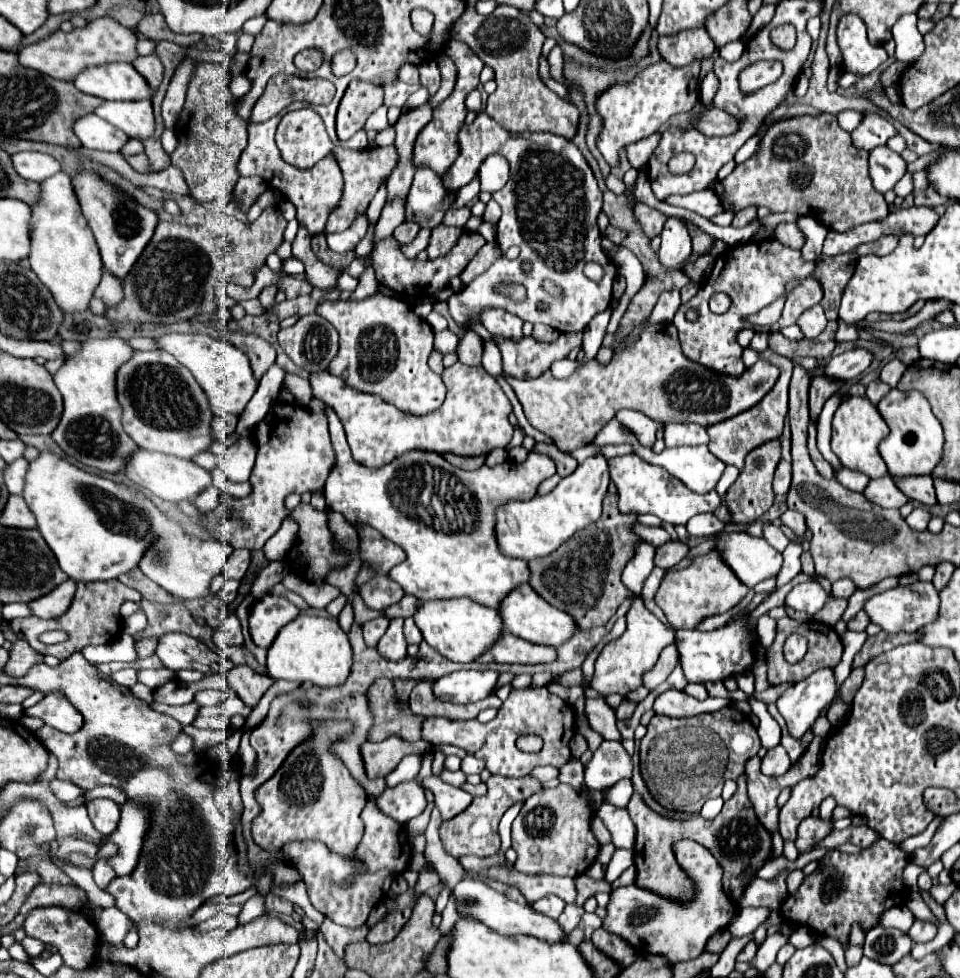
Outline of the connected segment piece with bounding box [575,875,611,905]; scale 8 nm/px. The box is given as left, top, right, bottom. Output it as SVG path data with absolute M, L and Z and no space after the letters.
M579 875L579 877L575 879L575 885L577 885L577 899L575 899L577 905L583 905L587 897L593 897L593 895L597 895L597 893L601 893L601 891L607 893L607 895L611 893L611 885L609 885L609 883L589 879L587 875Z

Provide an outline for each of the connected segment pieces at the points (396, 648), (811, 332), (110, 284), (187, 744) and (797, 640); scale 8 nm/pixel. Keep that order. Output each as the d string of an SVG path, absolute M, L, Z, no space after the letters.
M401 617L391 619L385 635L377 643L377 651L383 659L405 659L407 655L407 641L403 635L403 621Z
M815 305L815 307L807 309L807 311L805 311L805 313L799 317L797 325L803 329L805 337L817 337L817 335L819 335L819 333L825 329L827 319L825 319L823 309L821 309L819 305Z
M105 271L99 287L95 289L95 297L93 297L89 309L95 315L105 315L105 311L109 307L115 307L115 303L121 301L121 297L123 297L123 285L121 285L121 281Z
M181 733L175 741L173 741L173 751L175 753L181 753L181 751L191 751L193 749L193 737L187 735L187 733Z
M791 635L787 641L785 641L785 659L789 661L789 663L797 663L803 655L805 655L805 651L807 651L807 641L805 641L805 637L801 637L801 635Z

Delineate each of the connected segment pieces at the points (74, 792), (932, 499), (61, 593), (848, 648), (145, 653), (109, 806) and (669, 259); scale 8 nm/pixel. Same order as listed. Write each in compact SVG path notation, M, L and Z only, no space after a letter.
M53 779L51 781L51 791L57 795L57 799L61 799L63 803L71 803L79 797L83 797L81 787L69 783L69 781L61 781L61 779Z
M901 477L895 479L897 487L911 499L917 501L925 507L933 507L937 505L937 497L935 497L935 487L933 487L933 479L931 477Z
M67 579L65 583L61 583L57 589L47 593L45 597L31 601L29 607L33 615L41 619L57 619L69 609L69 603L73 601L75 591L77 591L77 583L73 579Z
M847 631L841 635L841 641L845 645L845 651L843 651L843 659L845 663L851 663L851 659L855 657L855 653L861 649L861 645L865 643L867 639L867 633L855 633L855 631Z
M143 637L143 639L139 639L139 641L135 643L137 655L139 655L141 659L153 655L153 653L155 653L155 647L157 647L157 637Z
M91 799L87 803L89 819L101 835L111 835L119 823L119 805L109 799Z
M671 217L661 233L659 263L665 269L679 271L689 261L691 253L693 249L691 249L691 237L687 233L687 227L677 217Z

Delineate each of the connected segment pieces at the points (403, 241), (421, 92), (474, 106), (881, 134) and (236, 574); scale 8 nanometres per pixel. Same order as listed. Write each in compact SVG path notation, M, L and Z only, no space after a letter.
M405 221L394 230L393 236L401 245L406 245L417 237L420 229L417 223Z
M419 87L419 89L407 99L405 107L407 107L407 109L413 109L413 107L417 107L417 105L423 105L427 99L429 99L429 91L425 91L425 87Z
M477 89L469 93L466 98L465 105L468 111L474 111L476 114L482 111L481 94Z
M865 115L863 123L851 133L855 147L871 151L871 147L885 145L891 137L897 135L897 129L879 115Z
M235 549L235 551L231 553L231 557L229 557L223 573L225 573L229 579L241 581L241 579L245 577L247 569L249 569L249 549Z

